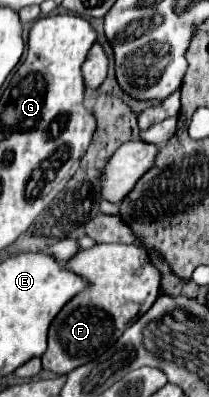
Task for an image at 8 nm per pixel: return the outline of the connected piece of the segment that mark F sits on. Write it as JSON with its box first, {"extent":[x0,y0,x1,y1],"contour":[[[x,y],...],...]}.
{"extent":[41,244,163,374],"contour":[[[95,244],[75,254],[67,266],[75,274],[87,278],[91,286],[77,294],[65,310],[57,314],[57,324],[53,320],[49,328],[49,346],[41,358],[43,368],[55,374],[69,374],[113,346],[121,334],[155,304],[163,280],[161,272],[139,244]]]}

